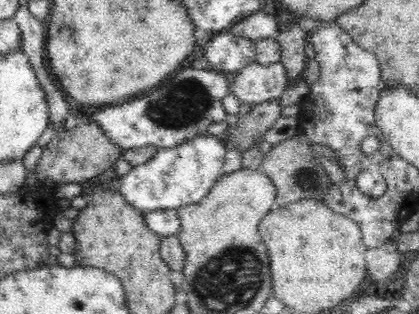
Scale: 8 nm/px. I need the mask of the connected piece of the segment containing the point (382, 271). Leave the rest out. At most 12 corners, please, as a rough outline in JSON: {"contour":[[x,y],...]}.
{"contour":[[398,240],[367,249],[370,279],[384,283],[401,265]]}

